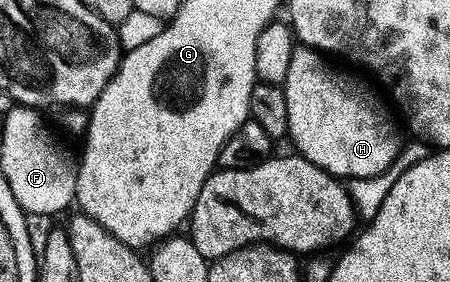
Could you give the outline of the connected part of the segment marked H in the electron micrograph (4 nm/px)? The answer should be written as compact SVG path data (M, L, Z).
M295 47L284 91L288 102L288 133L297 155L339 178L375 176L390 167L400 151L398 128L386 108L361 84L326 65L323 53Z

